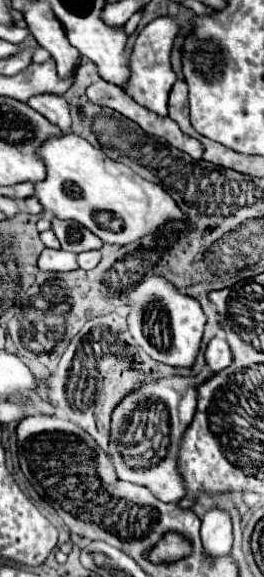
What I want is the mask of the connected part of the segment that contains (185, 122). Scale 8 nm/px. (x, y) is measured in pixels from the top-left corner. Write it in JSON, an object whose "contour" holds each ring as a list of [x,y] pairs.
{"contour":[[[176,80],[172,92],[170,92],[170,102],[168,102],[168,116],[180,126],[180,130],[188,136],[200,136],[190,120],[188,120],[188,88],[182,84],[182,80]]]}

